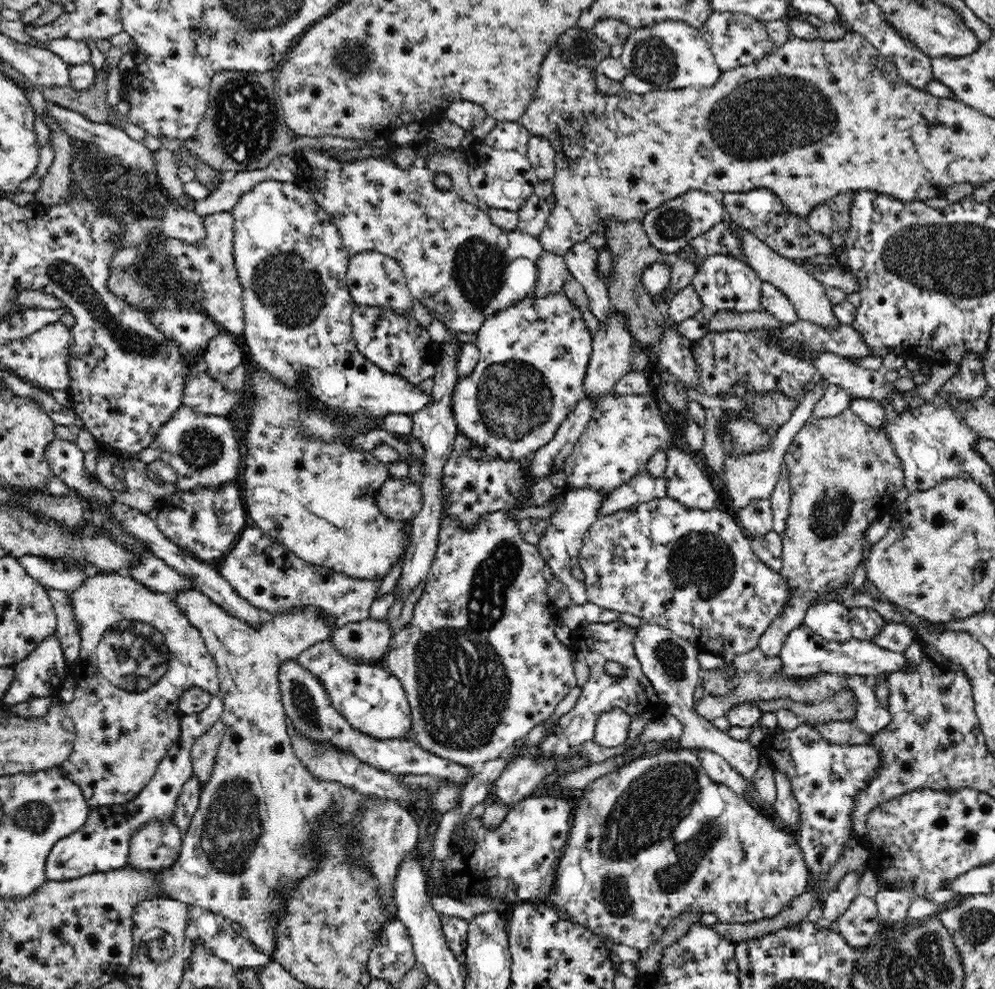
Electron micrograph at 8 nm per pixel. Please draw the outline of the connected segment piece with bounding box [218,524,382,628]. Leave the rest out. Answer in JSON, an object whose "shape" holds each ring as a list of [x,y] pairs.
{"shape":[[[246,526],[244,532],[234,540],[234,546],[224,556],[224,566],[218,570],[226,582],[242,596],[250,606],[264,612],[268,618],[290,612],[292,608],[320,608],[322,614],[330,616],[340,628],[346,624],[360,624],[370,618],[370,608],[376,600],[376,592],[382,584],[376,580],[360,580],[338,574],[328,568],[318,568],[298,558],[282,542],[270,538],[262,528]]]}

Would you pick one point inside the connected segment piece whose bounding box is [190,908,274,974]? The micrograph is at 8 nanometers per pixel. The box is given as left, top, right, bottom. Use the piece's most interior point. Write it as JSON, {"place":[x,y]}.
{"place":[216,933]}

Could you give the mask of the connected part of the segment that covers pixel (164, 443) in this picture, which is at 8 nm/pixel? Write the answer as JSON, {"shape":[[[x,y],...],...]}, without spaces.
{"shape":[[[180,408],[154,436],[152,446],[162,448],[162,458],[178,472],[178,492],[198,492],[200,486],[220,488],[238,480],[240,448],[226,416],[204,416],[194,408]]]}

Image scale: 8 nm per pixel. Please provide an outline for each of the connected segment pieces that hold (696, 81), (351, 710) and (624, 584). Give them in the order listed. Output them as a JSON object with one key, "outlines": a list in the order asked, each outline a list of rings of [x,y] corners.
{"outlines":[[[[658,22],[650,28],[634,30],[622,44],[620,54],[626,66],[624,88],[636,94],[650,94],[658,90],[686,90],[686,88],[710,88],[722,76],[716,58],[698,28],[686,22]]],[[[320,642],[312,646],[310,650],[304,650],[298,656],[298,664],[302,670],[310,670],[318,682],[322,682],[324,690],[328,692],[328,698],[332,706],[346,718],[346,722],[372,738],[378,738],[378,742],[394,742],[400,738],[408,738],[412,732],[412,708],[408,704],[404,684],[392,676],[392,672],[382,670],[380,666],[372,664],[356,664],[350,662],[348,656],[344,656],[334,644]]],[[[666,496],[602,516],[584,534],[578,556],[578,566],[586,574],[588,602],[604,610],[628,612],[654,626],[664,626],[664,630],[672,630],[682,640],[688,640],[698,652],[716,654],[722,660],[754,652],[760,648],[760,638],[772,622],[786,610],[790,588],[780,572],[768,568],[754,554],[752,538],[746,538],[742,530],[738,518],[728,512],[692,510]]]]}

